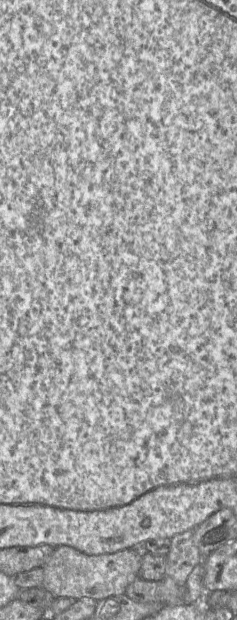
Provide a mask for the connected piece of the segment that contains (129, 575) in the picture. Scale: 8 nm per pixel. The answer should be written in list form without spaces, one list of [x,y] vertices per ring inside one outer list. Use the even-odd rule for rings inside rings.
[[[61,545],[55,548],[43,565],[42,586],[55,598],[91,598],[100,601],[112,596],[122,595],[139,574],[142,564],[142,548],[132,548],[112,554],[87,555],[77,549]]]

